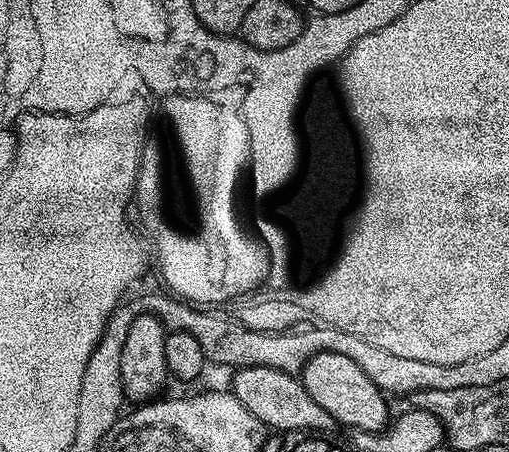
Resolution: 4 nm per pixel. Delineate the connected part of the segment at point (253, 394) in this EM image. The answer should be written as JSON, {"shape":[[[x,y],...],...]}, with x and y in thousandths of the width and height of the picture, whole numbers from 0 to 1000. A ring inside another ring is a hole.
{"shape":[[[497,808],[495,812],[473,812],[460,823],[462,830],[450,850],[456,874],[517,934],[519,947],[540,958],[562,958],[568,954],[601,954],[605,958],[650,958],[642,954],[660,951],[662,938],[615,878],[595,856],[593,836],[582,834],[568,823],[556,823],[544,814],[523,814],[521,808]]]}

